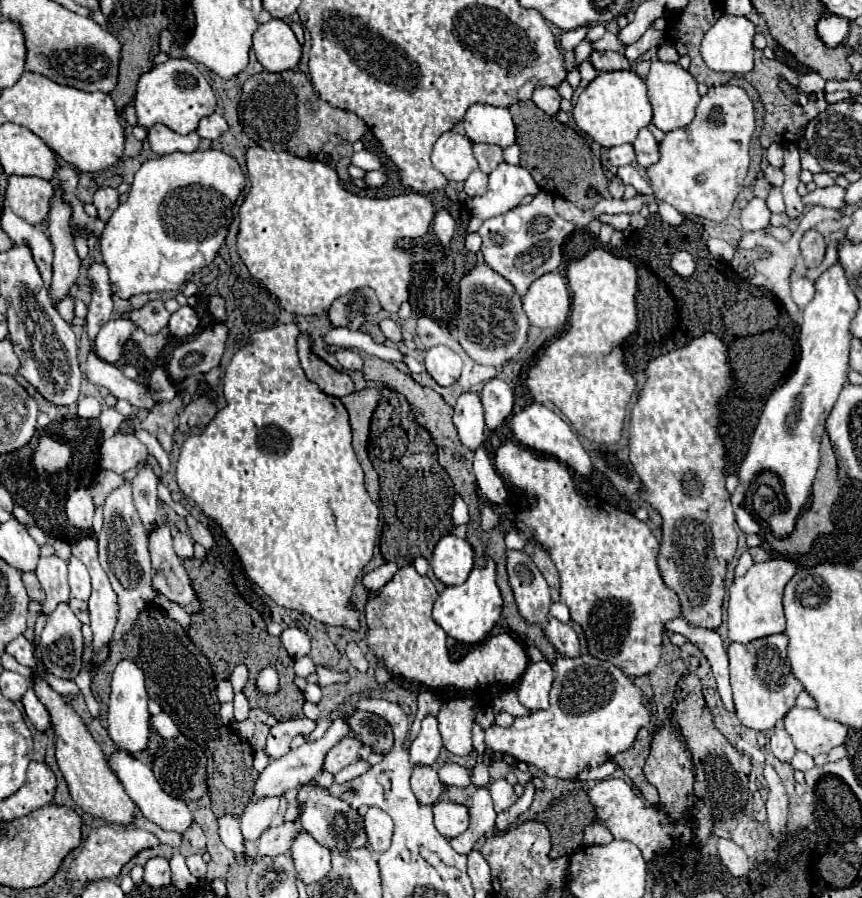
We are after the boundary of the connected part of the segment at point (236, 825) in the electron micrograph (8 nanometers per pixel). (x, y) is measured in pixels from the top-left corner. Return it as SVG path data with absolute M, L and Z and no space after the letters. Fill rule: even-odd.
M224 816L218 820L218 826L220 826L220 838L224 846L236 854L242 854L246 848L244 848L244 838L240 832L240 822L232 816Z

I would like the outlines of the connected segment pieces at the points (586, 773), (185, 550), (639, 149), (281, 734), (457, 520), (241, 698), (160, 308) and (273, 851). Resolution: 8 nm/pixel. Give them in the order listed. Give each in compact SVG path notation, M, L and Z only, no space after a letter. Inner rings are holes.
M607 761L596 768L582 771L577 779L580 781L604 780L611 777L615 770L616 765L612 761Z
M174 532L174 550L178 558L192 558L194 542L186 532Z
M642 128L634 140L634 154L636 154L636 162L640 166L648 166L654 164L658 160L658 142L656 138L648 132L648 128Z
M294 718L294 720L278 722L276 726L270 728L268 742L266 742L266 754L270 758L282 758L282 756L286 756L288 750L290 750L292 738L298 736L298 734L308 736L314 728L316 728L316 722L312 722L308 718Z
M458 496L456 502L454 502L454 506L452 506L452 528L458 528L458 526L462 526L462 524L466 524L466 522L468 522L468 506L466 506L466 502Z
M238 692L238 694L234 696L234 716L236 716L236 720L240 722L240 720L248 718L248 712L250 712L248 700L246 700L246 696L244 696L242 692Z
M152 300L152 302L144 304L144 306L138 308L138 310L132 310L132 312L130 312L130 318L136 320L138 328L142 328L142 330L148 332L148 334L154 334L154 332L158 332L160 328L168 326L170 312L164 308L164 302L162 302L162 300Z
M284 822L280 826L268 828L258 840L258 858L260 856L278 856L280 852L290 850L296 836L298 836L298 828L294 822Z

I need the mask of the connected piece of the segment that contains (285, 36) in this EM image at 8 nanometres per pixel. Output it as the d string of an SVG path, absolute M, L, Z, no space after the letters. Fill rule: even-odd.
M272 18L270 22L260 24L254 32L252 42L258 62L268 72L296 70L298 60L302 56L302 46L284 20Z

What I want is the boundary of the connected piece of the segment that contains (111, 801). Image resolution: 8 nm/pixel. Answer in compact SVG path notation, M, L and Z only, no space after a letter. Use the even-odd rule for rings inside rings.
M40 674L34 676L32 688L36 688L36 694L40 696L42 704L50 712L54 734L56 734L56 760L58 760L58 768L60 768L66 784L68 784L72 800L86 814L90 814L94 818L102 818L106 822L120 824L120 826L130 826L132 820L136 818L136 814L134 814L136 804L124 792L124 788L116 780L116 776L112 776L112 770L108 768L108 762L104 760L102 748L94 742L94 738L90 736L90 732L84 726L84 722L80 720L80 716L70 708L70 704L58 692L54 692L46 684L44 676L40 676Z

